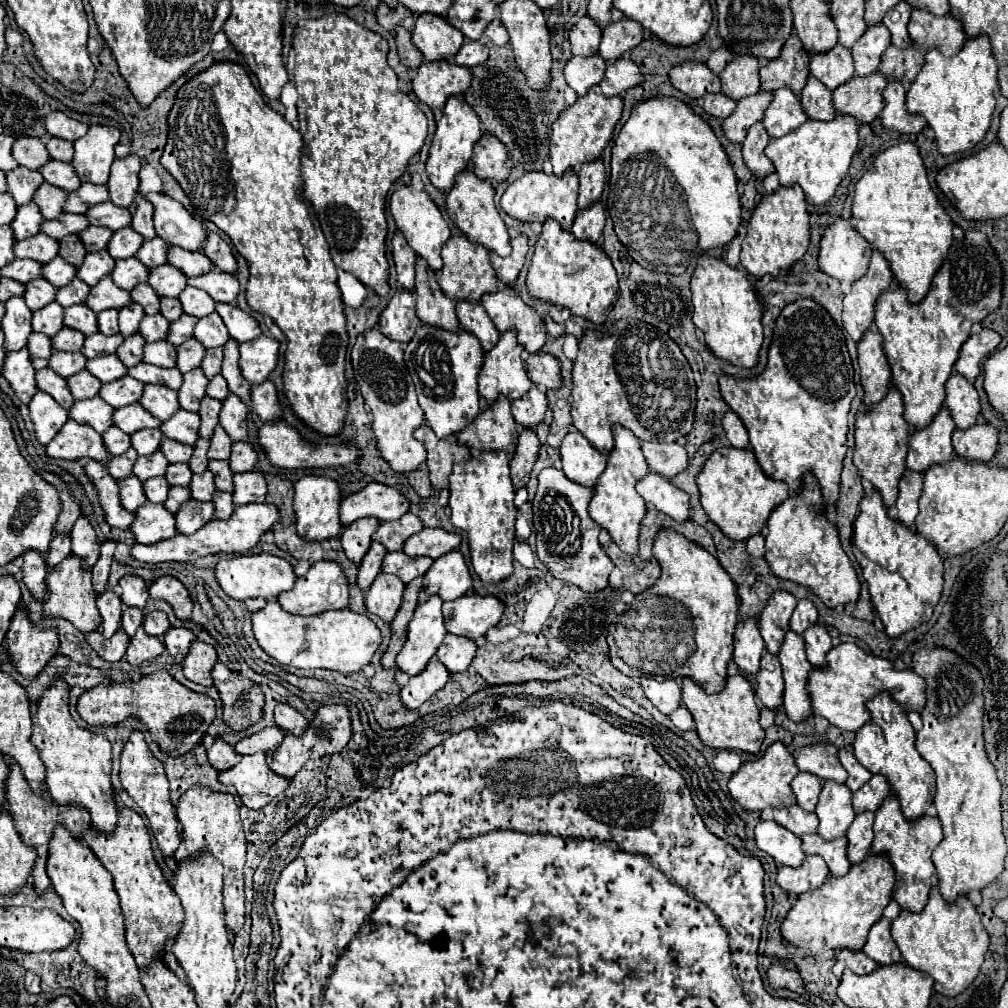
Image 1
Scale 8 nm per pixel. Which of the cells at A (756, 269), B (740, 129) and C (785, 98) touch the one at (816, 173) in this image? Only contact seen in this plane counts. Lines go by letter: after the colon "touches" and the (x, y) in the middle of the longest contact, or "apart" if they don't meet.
A: touches (801, 190)
B: apart
C: touches (792, 130)

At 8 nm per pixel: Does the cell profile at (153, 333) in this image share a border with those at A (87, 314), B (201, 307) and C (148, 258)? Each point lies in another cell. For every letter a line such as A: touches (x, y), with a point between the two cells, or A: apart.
A: apart
B: apart
C: apart

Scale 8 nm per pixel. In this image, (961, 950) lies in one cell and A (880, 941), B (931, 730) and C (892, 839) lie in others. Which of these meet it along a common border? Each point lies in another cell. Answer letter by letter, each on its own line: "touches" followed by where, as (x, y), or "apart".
A: touches (895, 942)
B: touches (949, 900)
C: touches (924, 905)

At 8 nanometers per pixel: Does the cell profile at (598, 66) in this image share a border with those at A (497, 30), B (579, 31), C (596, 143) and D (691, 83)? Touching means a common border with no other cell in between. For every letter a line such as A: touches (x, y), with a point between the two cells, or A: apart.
A: apart
B: touches (585, 55)
C: touches (587, 92)
D: apart

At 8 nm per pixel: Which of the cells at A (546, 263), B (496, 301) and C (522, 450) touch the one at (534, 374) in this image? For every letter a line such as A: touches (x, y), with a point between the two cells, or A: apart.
A: apart
B: touches (534, 352)
C: apart

